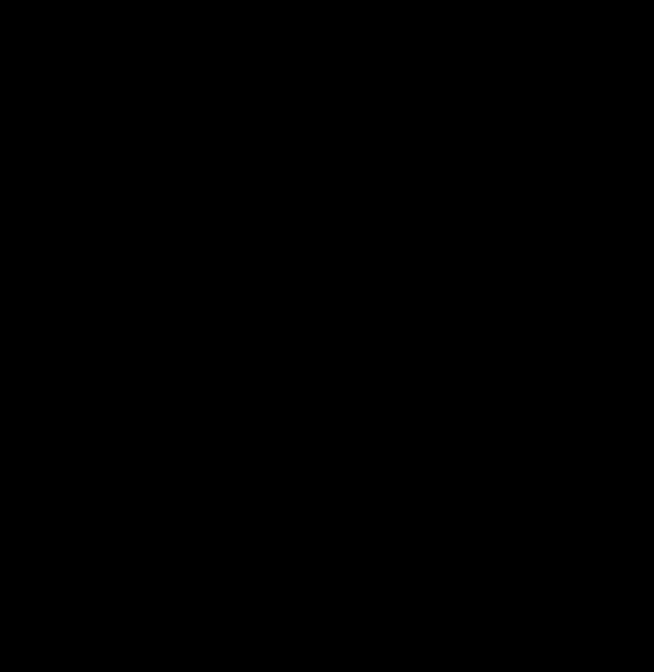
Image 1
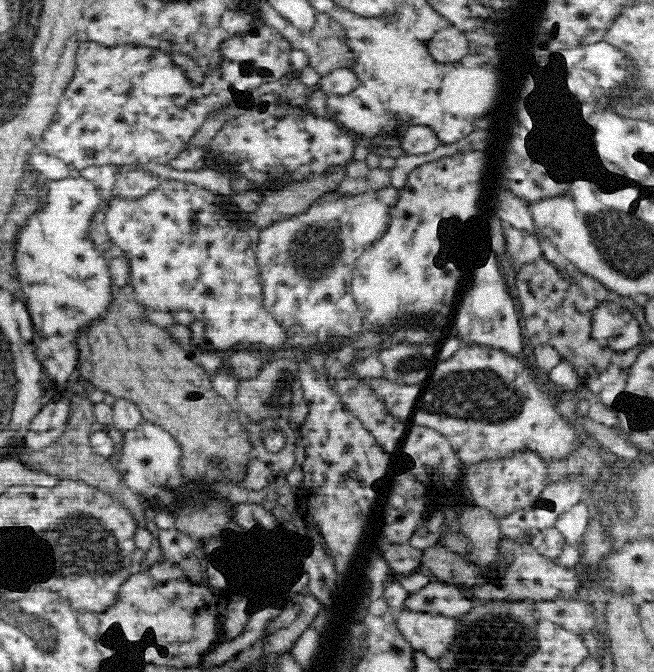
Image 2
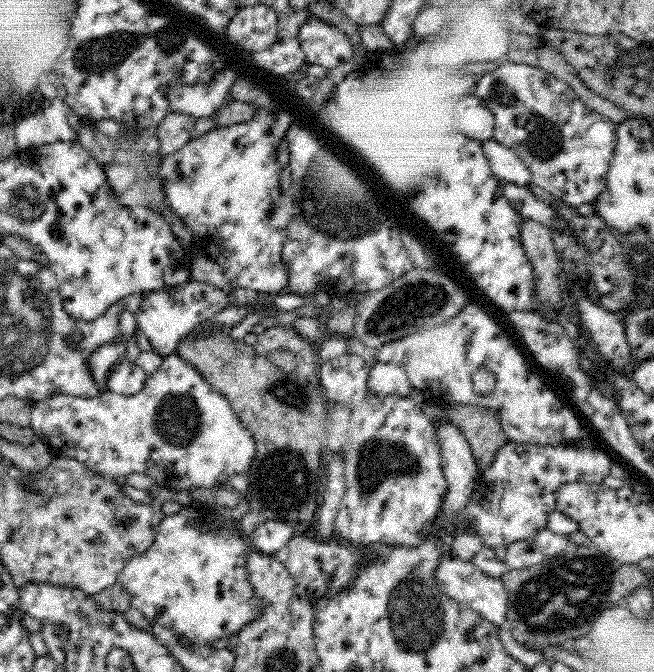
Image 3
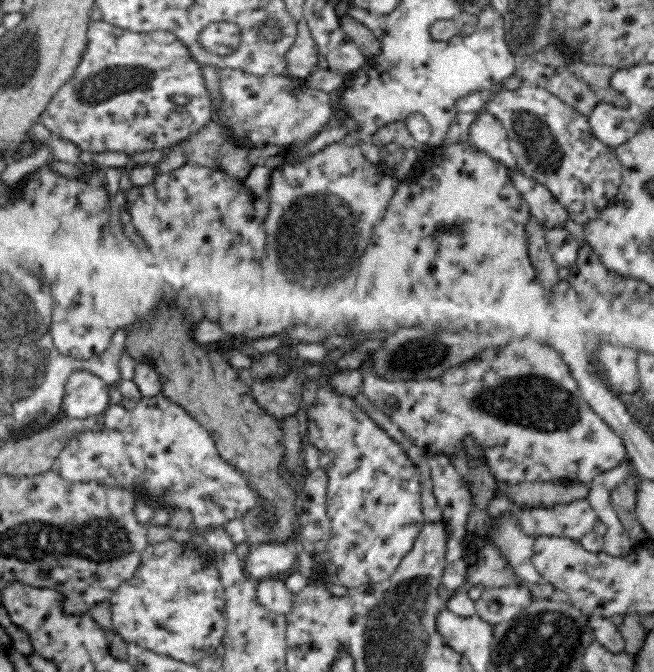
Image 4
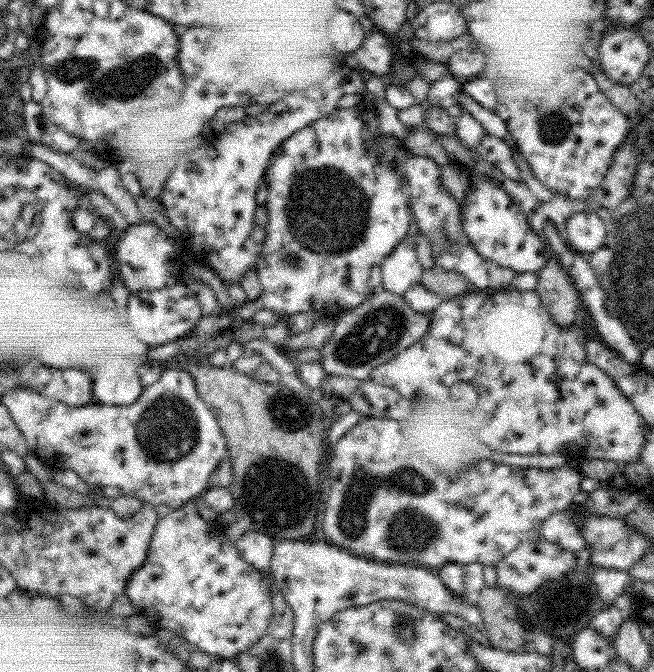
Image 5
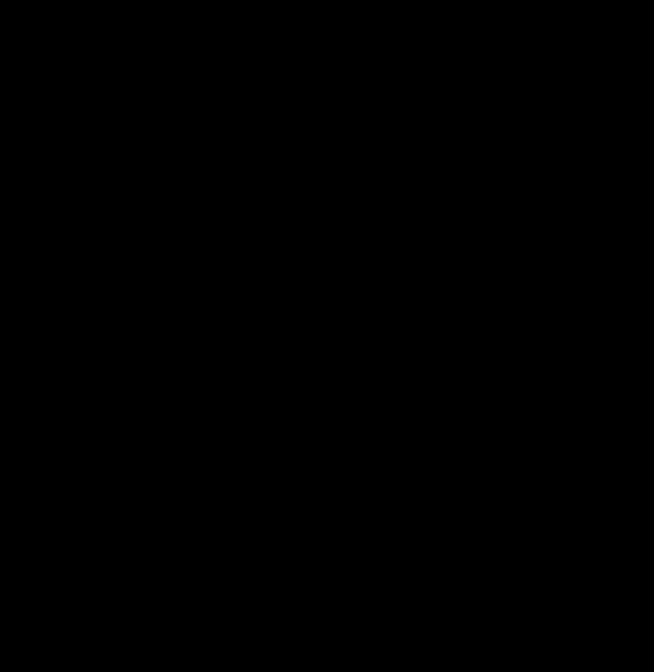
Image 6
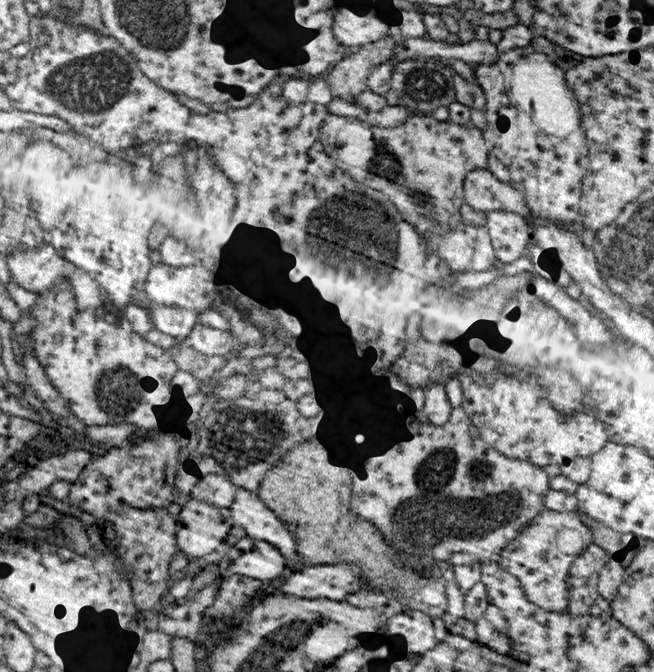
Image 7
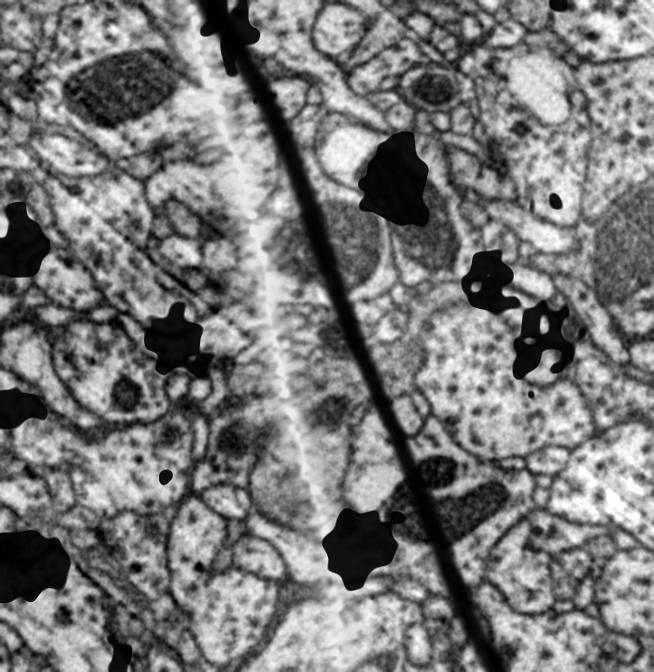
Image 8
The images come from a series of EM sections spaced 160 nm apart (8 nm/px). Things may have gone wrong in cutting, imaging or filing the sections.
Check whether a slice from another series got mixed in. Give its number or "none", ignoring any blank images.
none

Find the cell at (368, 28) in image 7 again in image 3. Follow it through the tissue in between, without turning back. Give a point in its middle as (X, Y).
(324, 45)

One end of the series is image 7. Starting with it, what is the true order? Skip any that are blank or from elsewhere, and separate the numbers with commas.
7, 8, 5, 3, 4, 2

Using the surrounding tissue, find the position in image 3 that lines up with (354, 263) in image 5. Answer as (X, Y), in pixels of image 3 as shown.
(375, 240)

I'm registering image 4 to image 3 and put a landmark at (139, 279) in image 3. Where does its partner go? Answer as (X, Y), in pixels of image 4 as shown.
(131, 311)

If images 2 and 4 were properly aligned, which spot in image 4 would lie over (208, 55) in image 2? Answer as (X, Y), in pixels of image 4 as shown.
(226, 35)

